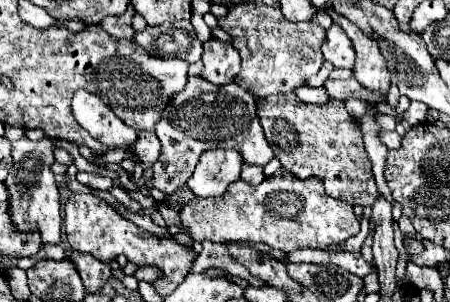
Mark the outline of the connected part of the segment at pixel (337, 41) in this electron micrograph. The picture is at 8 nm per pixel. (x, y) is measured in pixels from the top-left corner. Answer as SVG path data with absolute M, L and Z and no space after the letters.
M332 25L326 31L326 41L322 45L322 53L324 53L324 59L330 61L334 67L352 69L352 65L354 65L352 41L346 37L346 33L342 33L340 25Z

